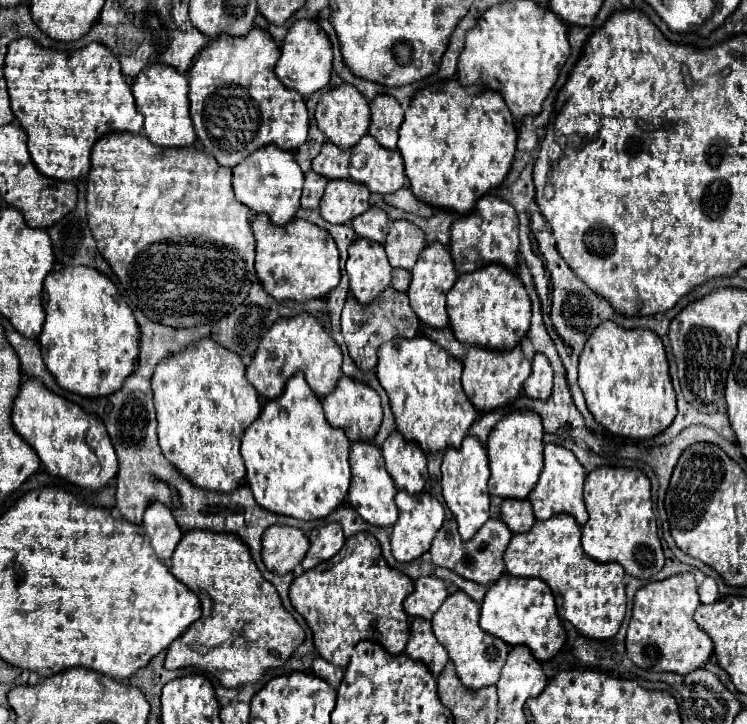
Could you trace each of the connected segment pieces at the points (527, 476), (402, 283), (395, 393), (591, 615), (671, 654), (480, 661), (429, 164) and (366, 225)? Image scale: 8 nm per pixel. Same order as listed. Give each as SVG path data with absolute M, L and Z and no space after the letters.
M516 410L500 424L496 424L488 436L486 450L490 458L490 482L488 482L488 492L492 496L500 498L526 498L528 492L536 486L544 458L544 430L542 430L542 420L538 414L528 412L528 410Z
M402 268L392 270L392 288L398 292L406 292L408 286L410 286L410 272Z
M414 336L410 340L398 338L398 340L388 340L378 348L376 376L390 398L390 408L396 418L396 428L402 436L406 436L406 440L414 440L424 452L458 448L458 444L468 434L476 418L476 408L474 404L470 404L470 400L466 400L466 394L462 392L460 386L462 362L454 360L454 356L450 356L444 348L438 348L438 344L430 342L426 336Z
M556 514L544 522L536 522L526 534L514 534L504 552L506 572L512 576L528 576L544 580L556 598L560 620L568 620L574 628L594 640L612 638L626 612L624 568L620 564L598 564L590 560L580 544L580 526L570 514Z
M676 574L672 578L642 586L634 596L632 620L626 634L628 658L648 672L686 674L700 668L712 656L714 642L698 624L694 624L698 604L700 600L694 574Z
M462 590L450 594L432 618L434 634L444 644L444 648L448 648L450 660L456 666L456 676L470 690L496 684L508 654L508 644L496 636L482 632L478 626L478 618L480 618L480 606Z
M444 80L422 88L412 98L400 128L398 150L404 158L406 176L414 196L430 206L450 208L462 214L474 208L474 200L478 200L478 196L484 196L506 178L516 152L516 126L500 92L494 92L482 84L462 86L458 80Z
M374 206L368 212L364 212L362 216L356 216L352 220L352 226L358 236L384 244L386 234L388 234L388 214L382 208Z

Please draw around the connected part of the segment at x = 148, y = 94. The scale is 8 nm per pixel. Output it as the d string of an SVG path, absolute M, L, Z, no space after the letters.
M148 64L140 70L132 84L138 110L144 114L144 134L156 146L192 146L196 140L194 126L190 120L188 80L168 64Z

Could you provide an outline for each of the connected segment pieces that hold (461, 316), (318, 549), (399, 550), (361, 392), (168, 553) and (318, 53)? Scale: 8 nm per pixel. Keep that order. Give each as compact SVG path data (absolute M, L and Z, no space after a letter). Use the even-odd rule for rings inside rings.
M486 264L472 274L458 276L446 296L450 328L466 344L490 344L490 348L514 348L530 328L532 308L522 280L502 264Z
M330 522L320 528L314 528L310 532L310 550L308 550L306 558L302 560L302 568L308 570L324 560L330 560L344 546L344 540L346 538L344 538L342 526L338 522Z
M400 490L394 500L396 500L396 506L398 506L398 520L392 526L392 534L390 534L392 556L400 562L412 562L412 560L420 558L424 552L430 550L430 544L432 544L436 532L440 530L440 526L444 522L444 508L428 492L420 492L420 494L410 496L408 492Z
M342 376L338 380L338 386L334 388L334 392L324 396L322 406L324 406L326 420L334 428L342 428L350 442L358 442L358 440L368 442L368 440L372 440L376 436L380 424L382 424L382 406L380 406L380 396L376 394L376 390L372 390L364 382L352 380L348 376Z
M152 502L150 508L146 508L146 512L144 512L142 528L148 534L156 556L162 562L168 562L172 558L176 544L182 538L182 530L176 524L170 508L166 508L160 502Z
M298 20L292 24L282 44L282 56L276 62L274 72L286 88L292 88L302 96L310 96L328 84L332 72L332 44L316 20Z

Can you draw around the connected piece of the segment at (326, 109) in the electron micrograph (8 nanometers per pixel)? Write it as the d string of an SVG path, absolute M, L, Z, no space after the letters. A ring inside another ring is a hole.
M340 84L322 94L316 106L318 128L338 148L352 148L370 126L366 98L350 84Z

